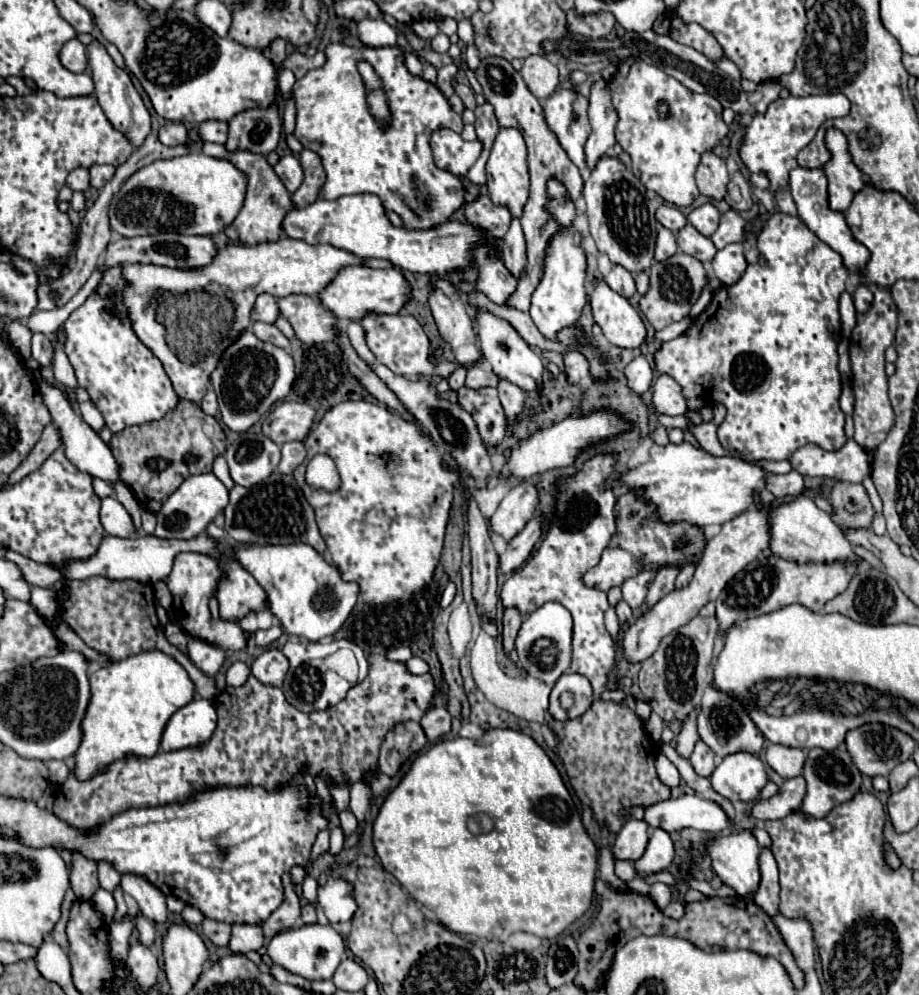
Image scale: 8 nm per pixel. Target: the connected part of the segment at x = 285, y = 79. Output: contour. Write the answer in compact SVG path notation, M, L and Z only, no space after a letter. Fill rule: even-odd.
M284 69L284 71L282 71L282 75L278 77L278 87L280 87L280 91L282 91L284 99L288 97L288 93L290 93L290 89L292 89L292 85L294 85L294 83L296 83L294 73L292 73L290 69Z

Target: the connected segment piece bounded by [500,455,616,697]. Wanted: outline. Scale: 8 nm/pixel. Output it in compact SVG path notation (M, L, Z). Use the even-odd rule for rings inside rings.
M596 455L588 459L582 471L574 477L564 477L560 481L556 513L548 535L544 537L540 549L506 579L500 591L504 607L516 607L524 617L546 601L562 603L572 613L572 671L588 677L596 697L606 691L606 683L614 667L614 641L604 627L604 611L608 609L606 593L588 589L582 583L582 573L600 561L602 551L616 533L616 497L612 491L602 489L602 481L612 473L612 465L614 455Z

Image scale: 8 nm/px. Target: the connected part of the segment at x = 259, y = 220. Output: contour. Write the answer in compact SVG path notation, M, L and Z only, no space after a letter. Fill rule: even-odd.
M232 151L230 161L248 177L248 189L246 189L246 199L240 213L236 215L232 225L226 229L228 239L240 241L244 245L256 245L256 243L268 243L268 241L280 239L284 235L280 223L284 215L288 213L288 207L292 205L290 193L282 185L274 169L268 165L264 155L258 155L252 151Z

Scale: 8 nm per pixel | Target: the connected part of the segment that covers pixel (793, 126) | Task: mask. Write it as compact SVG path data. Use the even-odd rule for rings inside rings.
M844 93L810 95L810 97L786 97L776 99L764 115L754 115L752 123L746 127L744 145L740 157L750 169L750 173L766 173L770 179L770 193L782 185L788 185L788 173L798 165L796 155L804 149L816 135L816 131L828 119L840 119L850 113L850 101Z

